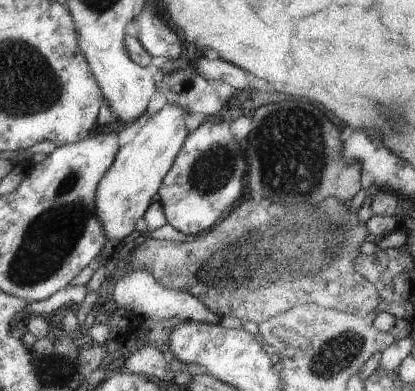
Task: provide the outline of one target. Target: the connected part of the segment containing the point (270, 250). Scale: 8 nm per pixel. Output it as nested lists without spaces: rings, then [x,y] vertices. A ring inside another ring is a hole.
[[[327,197],[323,199],[323,202],[315,204],[311,208],[311,212],[297,212],[297,208],[287,208],[285,206],[271,206],[267,204],[268,200],[261,199],[259,202],[252,198],[247,200],[237,208],[233,209],[223,220],[220,220],[214,227],[205,234],[205,236],[199,237],[193,242],[180,242],[180,241],[168,241],[166,239],[151,239],[145,238],[141,244],[136,244],[126,257],[120,262],[118,275],[125,274],[125,272],[131,271],[147,271],[163,288],[182,290],[194,296],[205,308],[208,308],[213,314],[216,314],[219,318],[229,314],[229,316],[235,316],[239,320],[250,320],[250,322],[256,323],[259,331],[259,324],[265,324],[265,320],[281,314],[281,312],[287,312],[291,308],[299,308],[303,306],[305,310],[337,310],[347,311],[352,315],[365,316],[368,312],[377,306],[378,292],[376,288],[365,278],[362,277],[354,269],[355,260],[362,253],[359,250],[359,245],[365,241],[371,239],[368,236],[367,226],[357,221],[356,213],[349,212],[347,210],[348,203],[342,203],[335,197]]]

